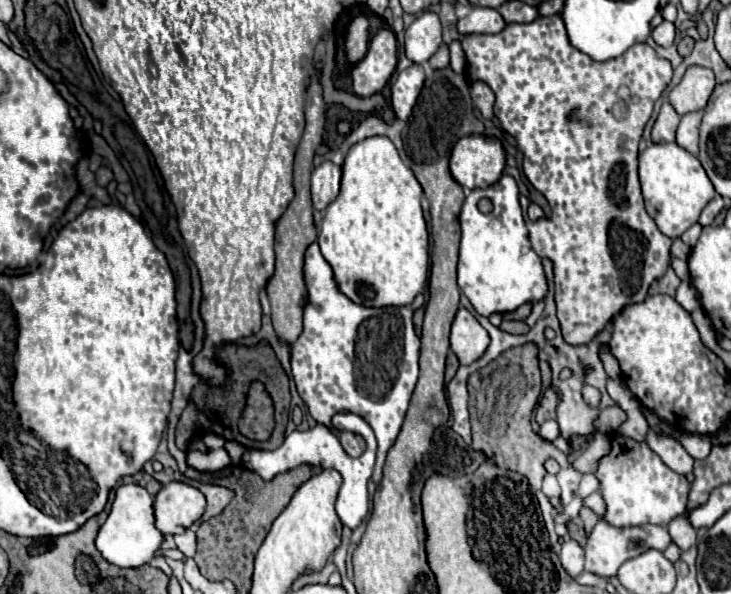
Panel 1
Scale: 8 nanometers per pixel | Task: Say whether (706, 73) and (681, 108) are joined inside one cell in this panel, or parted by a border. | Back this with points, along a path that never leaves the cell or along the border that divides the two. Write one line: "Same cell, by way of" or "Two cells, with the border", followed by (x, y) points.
Same cell, by way of (690, 85)

